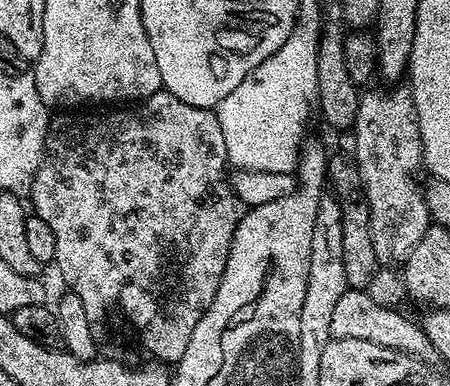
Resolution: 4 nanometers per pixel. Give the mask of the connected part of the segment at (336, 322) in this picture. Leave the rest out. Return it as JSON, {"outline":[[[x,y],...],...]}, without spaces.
{"outline":[[[350,289],[342,293],[338,306],[330,320],[330,333],[333,339],[353,339],[354,341],[374,341],[378,345],[386,345],[395,351],[414,355],[425,361],[433,358],[432,342],[426,337],[423,326],[407,319],[400,311],[379,303],[374,296],[368,295],[364,289]]]}

